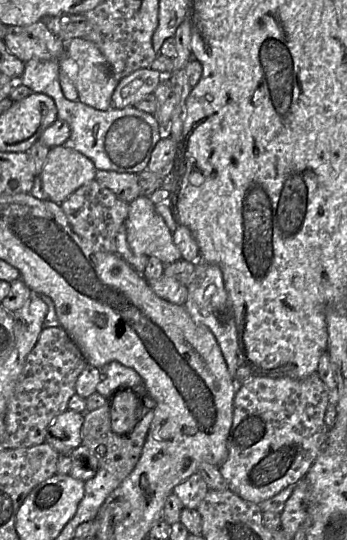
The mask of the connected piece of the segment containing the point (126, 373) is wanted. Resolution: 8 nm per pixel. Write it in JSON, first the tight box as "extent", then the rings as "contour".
{"extent":[96,361,142,399],"contour":[[[112,361],[100,370],[101,380],[97,385],[96,392],[111,399],[116,393],[127,388],[142,388],[141,376],[133,369],[122,365],[117,361]]]}

